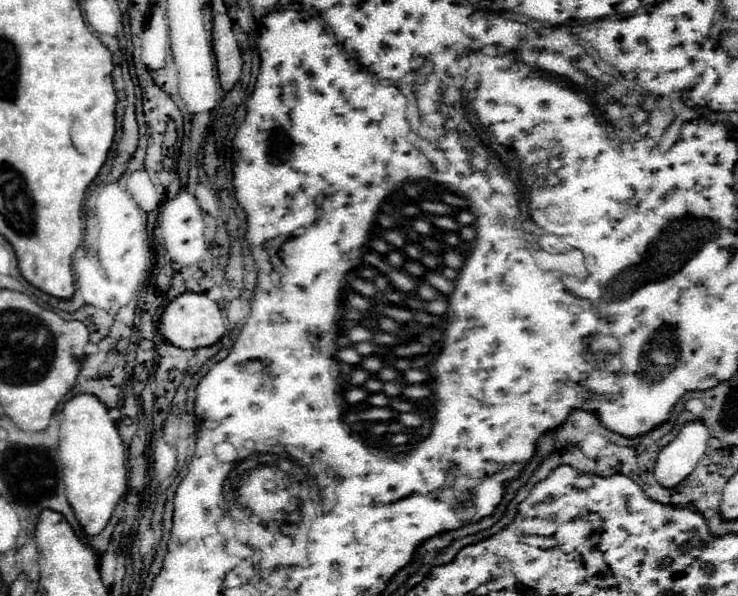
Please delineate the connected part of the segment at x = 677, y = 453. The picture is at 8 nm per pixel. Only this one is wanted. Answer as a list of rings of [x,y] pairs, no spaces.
[[[702,422],[684,424],[676,440],[664,446],[658,454],[654,476],[664,488],[676,488],[692,474],[708,448],[710,432]]]

